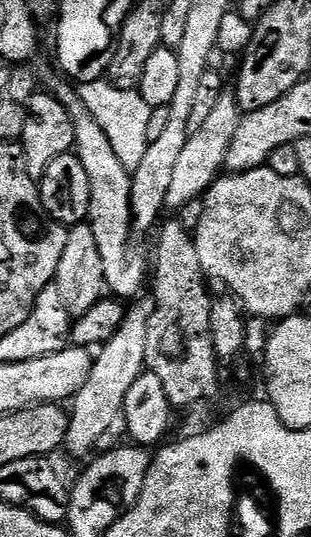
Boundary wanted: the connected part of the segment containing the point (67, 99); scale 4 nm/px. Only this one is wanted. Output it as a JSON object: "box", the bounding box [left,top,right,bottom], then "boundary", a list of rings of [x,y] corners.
{"box":[53,80,149,300],"boundary":[[[62,80],[53,87],[55,98],[69,112],[75,129],[75,145],[73,152],[81,160],[85,172],[89,175],[89,192],[91,207],[87,213],[93,236],[97,239],[97,250],[101,252],[101,264],[105,268],[107,290],[116,299],[135,300],[149,282],[149,266],[143,263],[143,258],[131,247],[131,176],[132,171],[117,160],[117,152],[109,145],[105,132],[101,132],[101,124],[89,116],[89,108],[79,98],[78,89],[70,81]]]}

